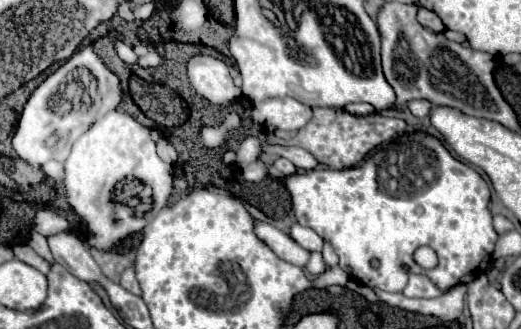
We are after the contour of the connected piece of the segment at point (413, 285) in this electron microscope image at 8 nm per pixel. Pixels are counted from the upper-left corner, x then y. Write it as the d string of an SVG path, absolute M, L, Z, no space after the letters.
M411 275L409 283L405 285L405 289L401 293L405 297L437 297L443 291L437 289L427 277L423 277L423 275Z

